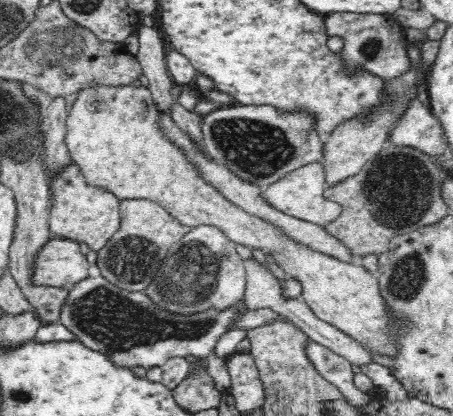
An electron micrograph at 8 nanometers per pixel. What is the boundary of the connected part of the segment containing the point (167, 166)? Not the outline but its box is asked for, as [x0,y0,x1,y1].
[65,85,395,356]

